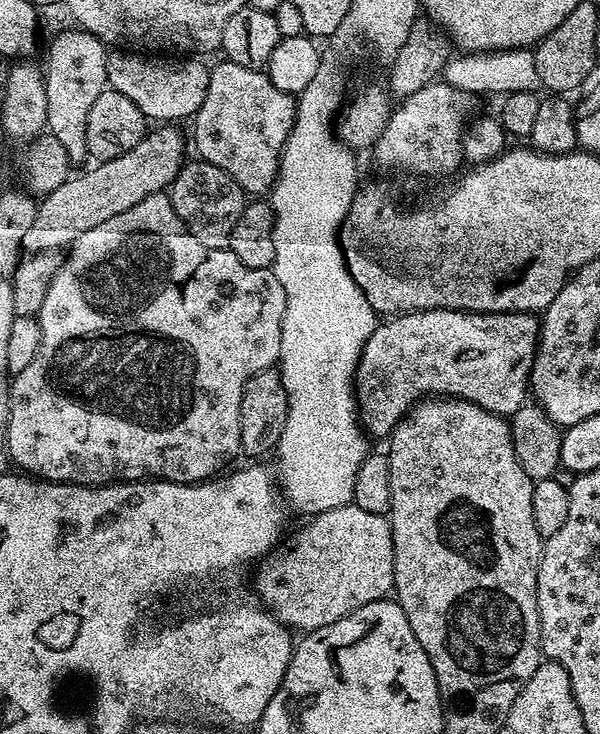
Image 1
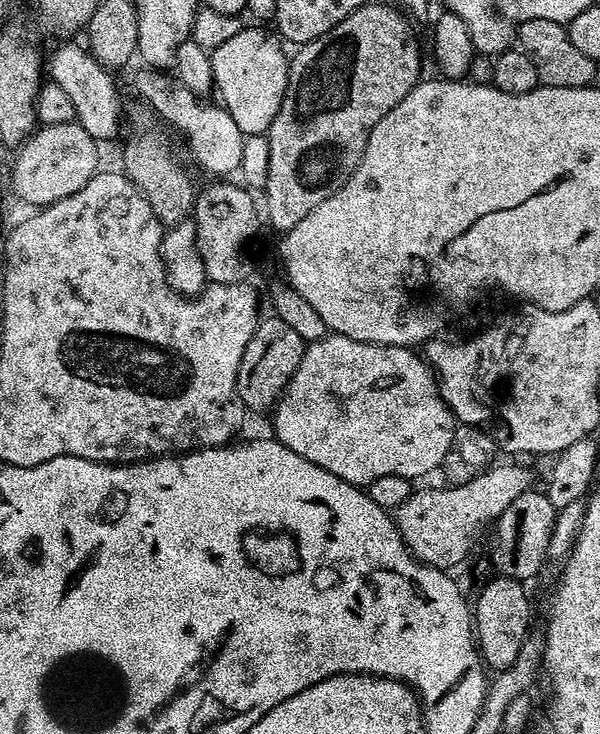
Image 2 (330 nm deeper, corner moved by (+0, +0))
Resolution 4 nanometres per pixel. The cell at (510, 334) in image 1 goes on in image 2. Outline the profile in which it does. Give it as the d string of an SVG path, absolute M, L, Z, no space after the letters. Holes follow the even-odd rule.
M326 334L305 347L302 362L298 362L298 370L284 387L271 416L275 439L282 446L357 486L366 486L374 478L382 478L382 474L417 478L435 468L437 471L458 427L454 413L440 396L435 368L419 351L389 344L367 344L335 334Z

